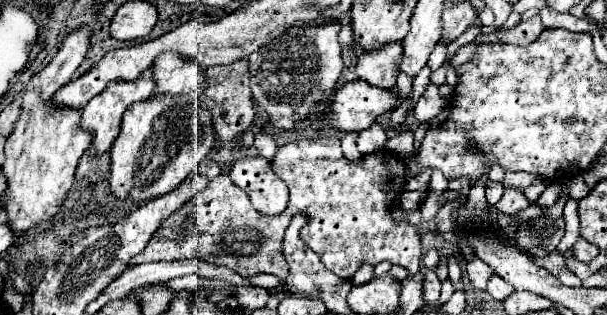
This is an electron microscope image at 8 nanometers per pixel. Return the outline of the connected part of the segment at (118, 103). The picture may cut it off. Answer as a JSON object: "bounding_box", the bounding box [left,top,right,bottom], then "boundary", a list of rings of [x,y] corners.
{"bounding_box":[80,67,156,155],"boundary":[[[150,67],[150,69],[142,71],[142,75],[140,75],[136,81],[112,81],[110,85],[106,85],[106,89],[104,89],[102,93],[98,93],[96,97],[92,97],[92,99],[88,101],[88,105],[82,109],[82,123],[80,123],[80,125],[82,125],[82,129],[94,133],[94,141],[92,141],[92,145],[94,145],[94,155],[98,155],[98,153],[102,155],[102,153],[106,153],[106,151],[112,147],[114,139],[116,139],[118,133],[120,133],[122,115],[124,115],[124,111],[128,109],[128,105],[132,105],[132,103],[136,103],[136,101],[146,101],[146,99],[150,99],[150,95],[154,93],[154,89],[156,89],[154,69]]]}

